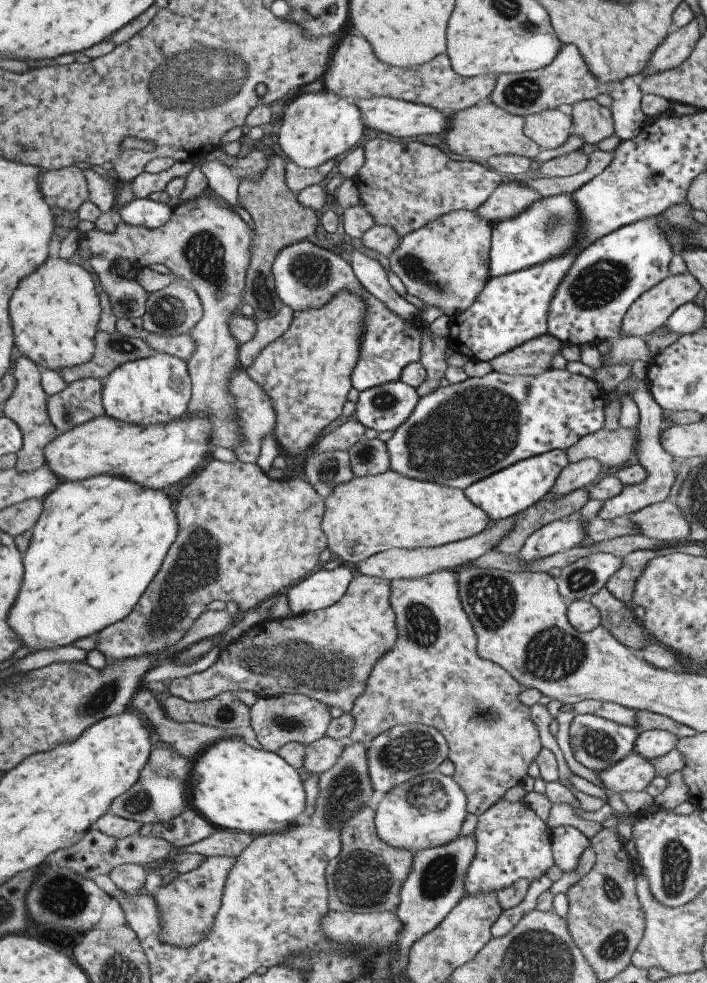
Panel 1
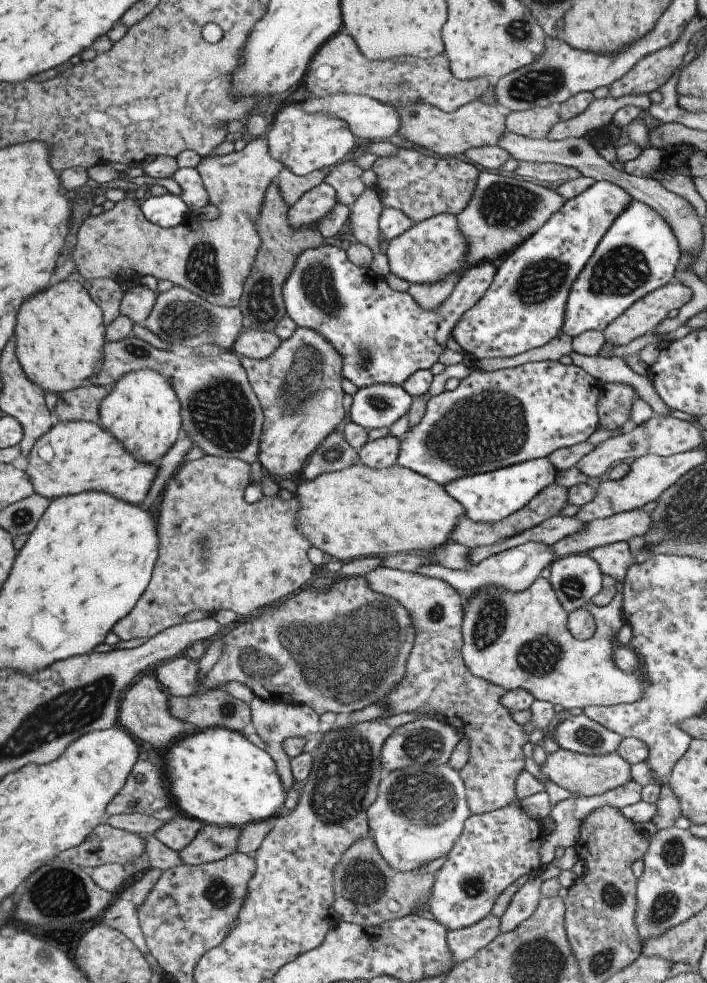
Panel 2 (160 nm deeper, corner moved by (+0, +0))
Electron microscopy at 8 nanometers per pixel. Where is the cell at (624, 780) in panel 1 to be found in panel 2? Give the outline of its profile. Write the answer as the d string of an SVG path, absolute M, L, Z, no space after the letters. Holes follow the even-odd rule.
M565 749L545 753L545 759L539 766L543 778L553 782L555 786L569 790L573 797L594 797L608 790L617 788L630 779L630 764L627 764L617 753L602 755L582 755Z

